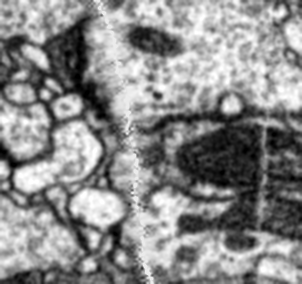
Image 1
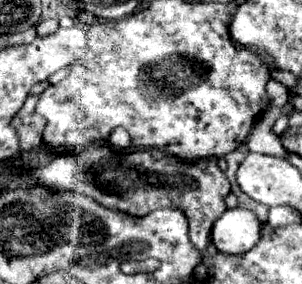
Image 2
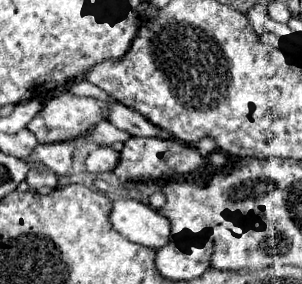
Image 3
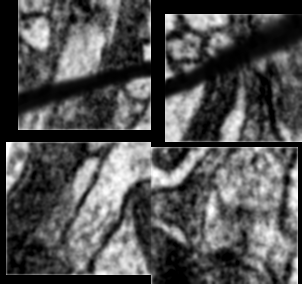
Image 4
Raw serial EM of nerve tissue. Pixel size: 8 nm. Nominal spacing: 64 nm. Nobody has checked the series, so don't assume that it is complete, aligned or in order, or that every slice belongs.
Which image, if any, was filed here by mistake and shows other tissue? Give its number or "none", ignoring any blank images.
4

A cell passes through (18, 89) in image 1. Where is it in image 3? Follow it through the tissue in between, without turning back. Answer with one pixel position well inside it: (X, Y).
(22, 144)

